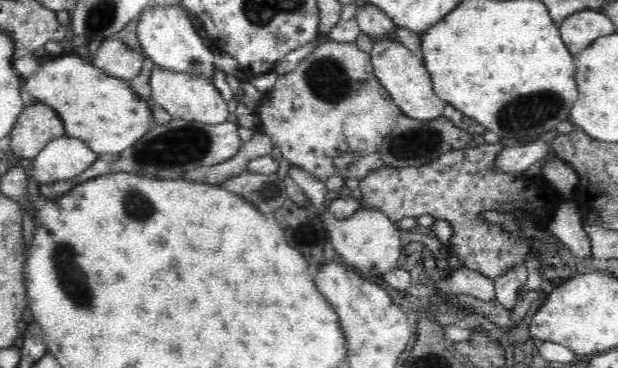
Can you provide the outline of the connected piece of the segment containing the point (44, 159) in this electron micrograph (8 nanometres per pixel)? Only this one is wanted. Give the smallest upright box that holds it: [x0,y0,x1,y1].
[33,135,99,183]

